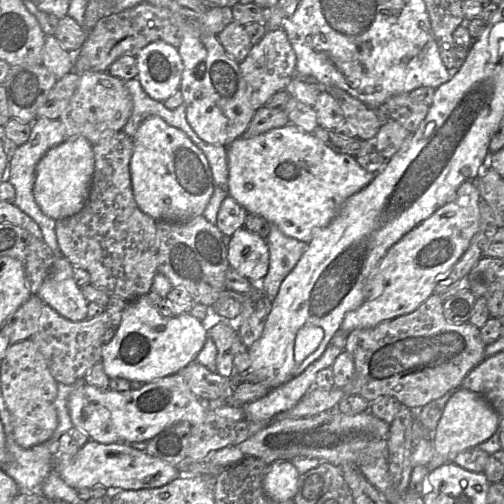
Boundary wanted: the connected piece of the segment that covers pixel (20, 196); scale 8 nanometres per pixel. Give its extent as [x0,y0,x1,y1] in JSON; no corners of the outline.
[6,118,66,257]

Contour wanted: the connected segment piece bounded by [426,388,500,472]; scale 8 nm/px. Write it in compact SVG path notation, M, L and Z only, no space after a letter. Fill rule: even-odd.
M460 388L446 403L438 425L433 432L434 454L426 467L432 471L452 462L459 454L489 439L499 428L500 416L480 394Z

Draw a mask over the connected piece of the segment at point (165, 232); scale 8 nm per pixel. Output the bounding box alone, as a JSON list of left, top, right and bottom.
[156,215,229,306]

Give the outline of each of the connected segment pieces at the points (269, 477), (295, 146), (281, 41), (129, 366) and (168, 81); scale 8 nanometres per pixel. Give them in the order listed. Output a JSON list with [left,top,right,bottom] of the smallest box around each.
[[263,461,299,502],[227,124,376,243],[239,27,296,110],[103,294,208,383],[135,40,183,103]]

